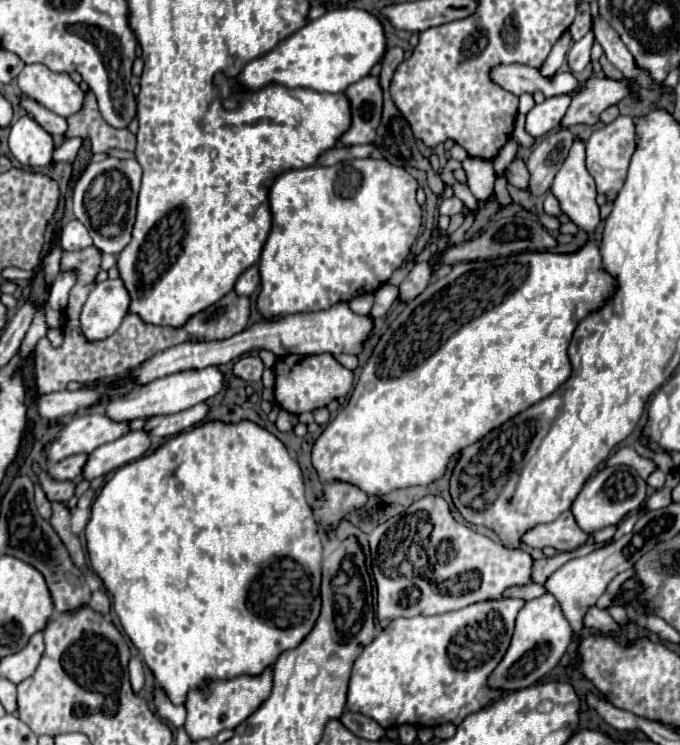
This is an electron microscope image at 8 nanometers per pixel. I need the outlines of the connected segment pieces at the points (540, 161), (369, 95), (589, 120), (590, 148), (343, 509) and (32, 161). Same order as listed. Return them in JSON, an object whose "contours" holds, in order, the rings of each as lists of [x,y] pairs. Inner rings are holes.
{"contours":[[[[561,129],[547,133],[541,143],[535,147],[531,157],[527,159],[527,167],[531,173],[529,191],[539,197],[545,195],[553,183],[555,173],[561,169],[563,161],[567,159],[567,153],[575,141],[575,135],[571,129]]],[[[363,77],[361,81],[349,85],[345,95],[351,103],[351,127],[341,135],[341,143],[347,147],[373,143],[383,107],[383,89],[379,85],[379,77]]],[[[591,77],[587,83],[575,91],[573,101],[569,105],[567,115],[563,117],[561,125],[563,127],[573,127],[573,125],[589,125],[593,127],[599,123],[599,115],[613,107],[619,105],[623,99],[635,99],[639,101],[641,95],[633,91],[635,79],[611,79],[611,77]]],[[[617,117],[613,123],[593,131],[593,135],[585,143],[587,149],[587,171],[597,183],[597,191],[611,195],[611,199],[617,195],[617,191],[623,187],[627,169],[631,163],[631,155],[635,151],[635,125],[631,117]]],[[[329,481],[323,487],[323,499],[313,503],[313,515],[321,529],[337,523],[349,509],[359,509],[365,505],[367,493],[345,481]]],[[[23,115],[9,133],[9,149],[25,167],[45,167],[53,159],[53,139],[29,115]]]]}

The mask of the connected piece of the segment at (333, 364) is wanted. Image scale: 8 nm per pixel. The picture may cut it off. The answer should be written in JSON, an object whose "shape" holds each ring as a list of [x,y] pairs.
{"shape":[[[329,353],[283,357],[275,365],[275,373],[277,373],[275,401],[279,403],[281,409],[293,415],[327,407],[333,399],[341,399],[353,389],[353,373],[343,365],[339,365]]]}

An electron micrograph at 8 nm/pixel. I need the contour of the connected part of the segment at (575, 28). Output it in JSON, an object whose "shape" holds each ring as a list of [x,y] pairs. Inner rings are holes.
{"shape":[[[579,3],[577,9],[577,17],[573,21],[573,25],[569,27],[569,35],[573,41],[583,39],[583,35],[587,35],[587,31],[591,29],[591,13],[589,13],[589,3]]]}

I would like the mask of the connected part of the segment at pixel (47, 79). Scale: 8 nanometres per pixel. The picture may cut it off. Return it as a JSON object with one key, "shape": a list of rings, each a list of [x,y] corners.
{"shape":[[[33,63],[25,65],[17,81],[27,97],[61,117],[69,117],[81,109],[85,93],[67,73],[53,73],[49,67]]]}

